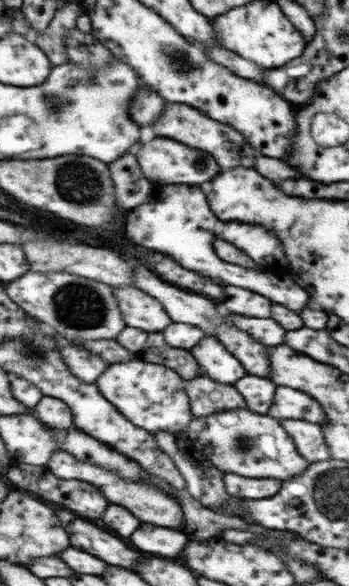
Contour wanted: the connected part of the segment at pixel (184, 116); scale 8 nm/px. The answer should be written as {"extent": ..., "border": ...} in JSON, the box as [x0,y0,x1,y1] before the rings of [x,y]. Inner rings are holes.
{"extent":[152,102,259,170],"border":[[[167,102],[163,115],[152,127],[158,137],[168,137],[190,146],[208,152],[219,162],[222,170],[236,167],[253,168],[254,159],[259,155],[254,148],[246,143],[244,135],[234,127],[211,119],[200,110],[182,103]]]}

